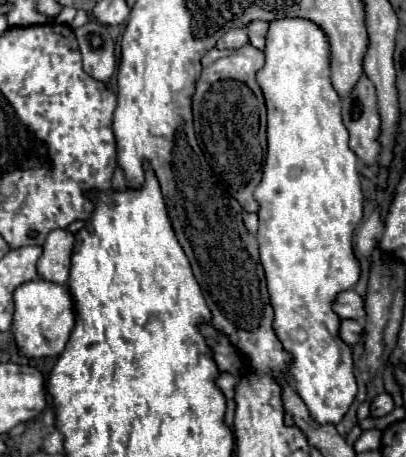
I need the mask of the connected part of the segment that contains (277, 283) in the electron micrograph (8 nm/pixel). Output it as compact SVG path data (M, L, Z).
M284 18L284 20L274 20L270 22L270 30L268 30L268 40L266 40L266 64L264 68L256 74L256 80L264 92L266 108L268 108L268 154L266 154L263 166L262 182L258 184L254 198L260 204L258 210L258 218L260 218L260 228L256 234L258 246L260 246L260 264L266 272L266 280L268 280L268 290L270 290L270 298L272 298L272 306L276 308L276 316L274 316L274 332L278 336L278 340L282 342L282 346L294 356L294 364L290 368L290 378L294 380L296 392L298 396L302 396L304 404L310 410L310 416L320 422L320 424L338 424L344 414L348 412L354 396L356 396L356 378L354 378L354 358L352 358L352 348L348 344L344 344L344 340L338 334L340 328L340 316L332 310L332 302L334 298L342 292L342 290L350 290L358 278L360 278L360 262L354 256L354 248L352 248L352 236L356 230L356 224L360 224L362 220L362 204L364 204L364 196L362 196L362 188L360 188L360 174L358 174L358 158L354 156L354 152L350 152L348 146L348 132L346 126L342 124L342 116L340 116L340 96L334 90L334 86L330 84L330 66L328 66L328 42L324 32L310 20L302 20L302 18Z

